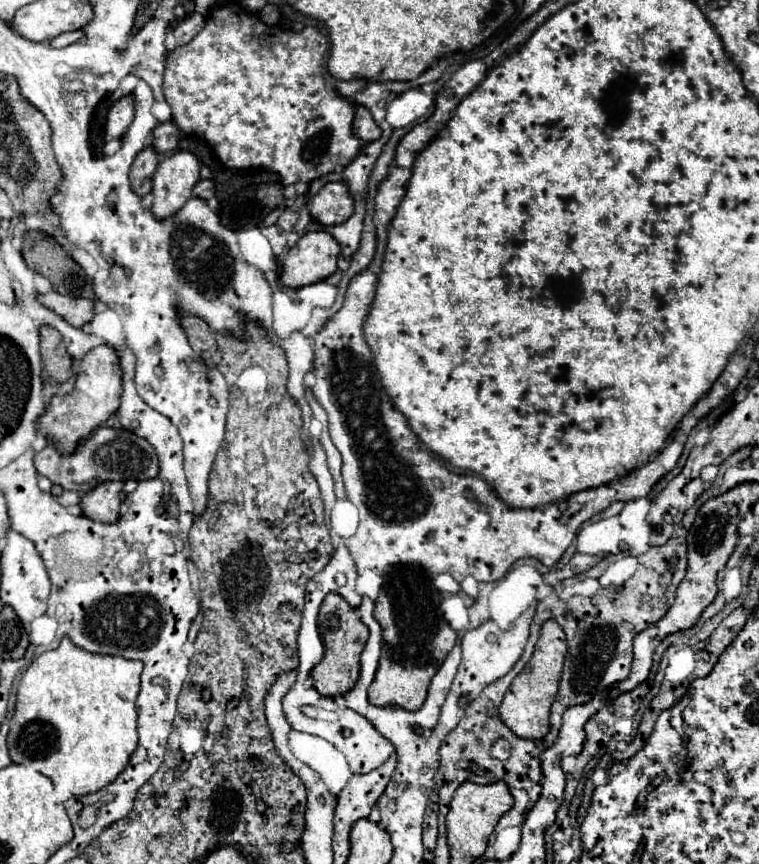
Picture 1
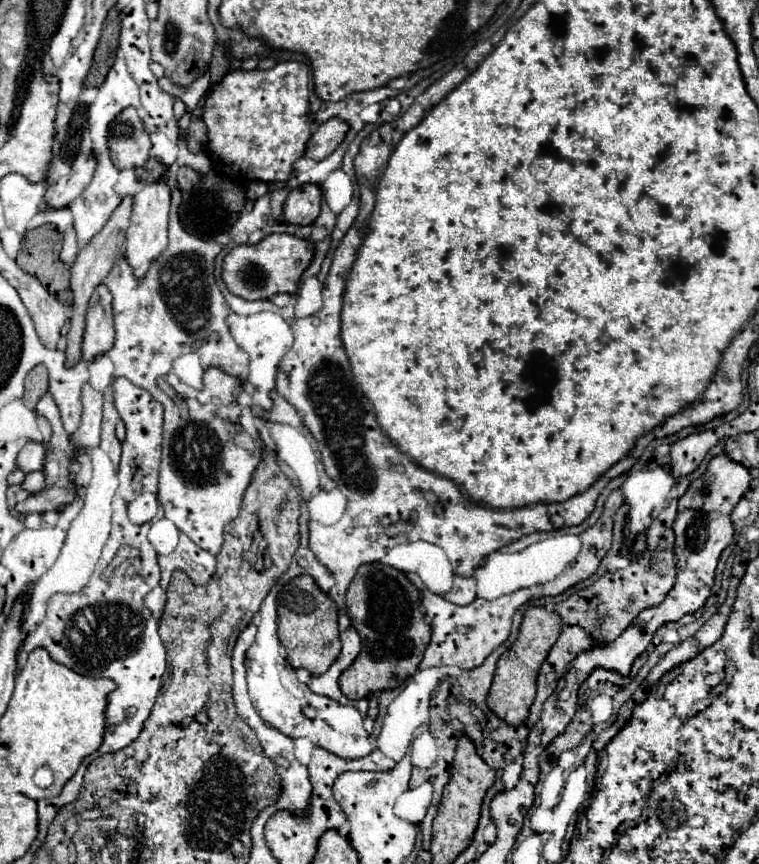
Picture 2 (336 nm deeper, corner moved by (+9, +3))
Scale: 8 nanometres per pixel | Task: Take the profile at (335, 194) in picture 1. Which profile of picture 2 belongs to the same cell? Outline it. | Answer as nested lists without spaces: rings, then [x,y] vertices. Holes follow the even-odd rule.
[[[306,183],[290,191],[284,203],[284,219],[292,225],[312,225],[320,213],[322,191],[318,185]]]

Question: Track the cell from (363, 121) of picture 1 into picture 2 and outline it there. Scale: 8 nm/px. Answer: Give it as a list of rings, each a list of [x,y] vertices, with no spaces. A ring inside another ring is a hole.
[[[332,117],[326,123],[320,123],[314,133],[312,139],[308,141],[306,147],[306,157],[314,159],[314,161],[322,161],[326,159],[346,137],[348,133],[348,123],[342,121],[340,117]]]

